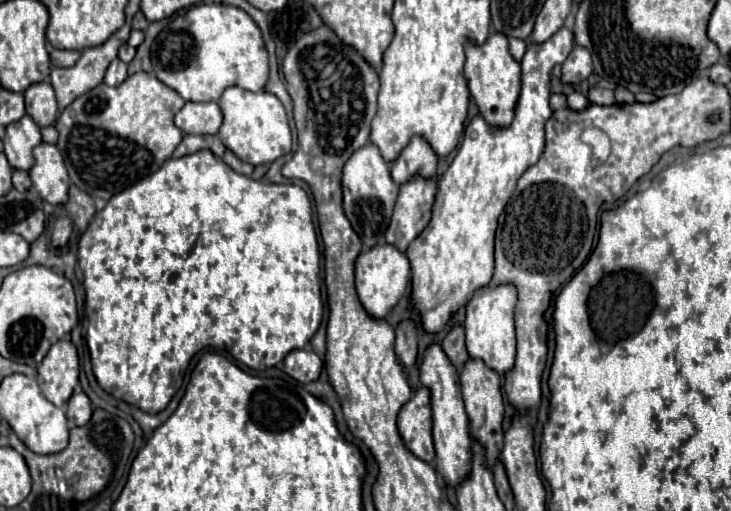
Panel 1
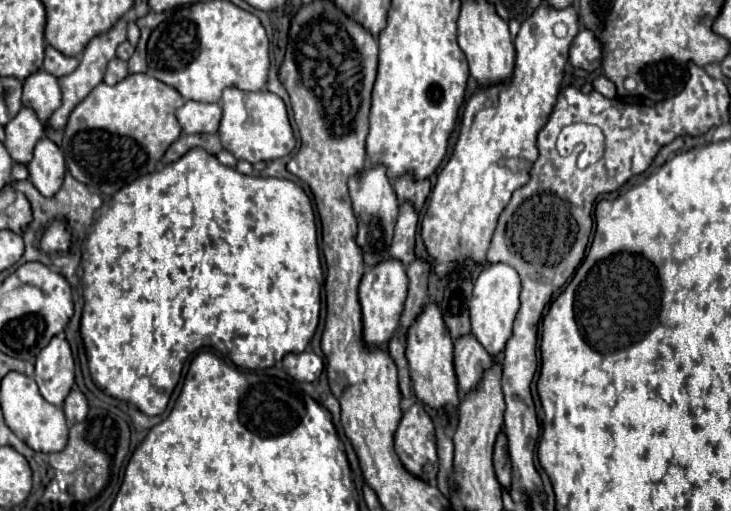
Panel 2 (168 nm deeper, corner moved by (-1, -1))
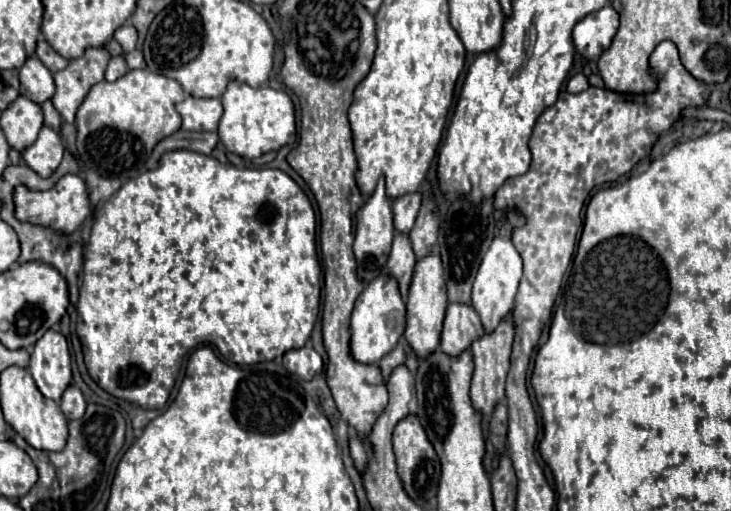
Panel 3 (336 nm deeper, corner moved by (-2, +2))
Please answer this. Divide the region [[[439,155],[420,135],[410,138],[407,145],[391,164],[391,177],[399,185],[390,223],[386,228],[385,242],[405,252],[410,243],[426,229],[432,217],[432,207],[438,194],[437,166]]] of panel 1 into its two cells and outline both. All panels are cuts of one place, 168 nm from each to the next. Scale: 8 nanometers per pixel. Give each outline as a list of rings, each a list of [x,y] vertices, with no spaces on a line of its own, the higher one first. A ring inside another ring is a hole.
[[[414,135],[391,164],[392,180],[402,185],[416,174],[434,177],[437,175],[438,159],[439,155],[430,143],[424,137]]]
[[[416,174],[399,185],[385,242],[405,252],[410,243],[426,229],[432,217],[432,207],[438,194],[439,178]]]

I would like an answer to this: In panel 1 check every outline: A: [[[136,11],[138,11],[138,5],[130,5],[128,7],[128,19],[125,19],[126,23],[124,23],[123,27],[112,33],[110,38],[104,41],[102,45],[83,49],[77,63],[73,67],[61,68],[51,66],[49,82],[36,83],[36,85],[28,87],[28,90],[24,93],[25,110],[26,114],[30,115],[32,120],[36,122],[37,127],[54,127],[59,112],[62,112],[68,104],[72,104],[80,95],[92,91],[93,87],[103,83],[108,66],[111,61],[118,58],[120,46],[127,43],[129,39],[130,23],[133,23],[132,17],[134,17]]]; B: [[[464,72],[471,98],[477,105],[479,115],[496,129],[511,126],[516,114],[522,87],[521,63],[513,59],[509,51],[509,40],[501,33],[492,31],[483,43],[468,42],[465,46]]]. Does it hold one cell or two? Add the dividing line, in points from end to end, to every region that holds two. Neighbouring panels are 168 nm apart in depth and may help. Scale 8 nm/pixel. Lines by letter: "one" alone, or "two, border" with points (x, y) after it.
A: two, border (49, 81), (54, 91), (59, 111)
B: one

